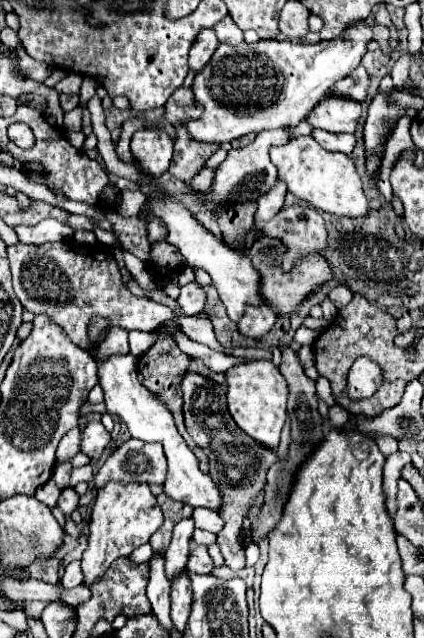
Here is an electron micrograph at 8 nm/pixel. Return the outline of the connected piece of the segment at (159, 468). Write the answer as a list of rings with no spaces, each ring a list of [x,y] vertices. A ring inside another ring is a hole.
[[[130,438],[108,456],[93,478],[98,488],[108,480],[118,482],[146,482],[146,484],[164,484],[166,478],[166,456],[160,444],[142,444],[136,438]]]

